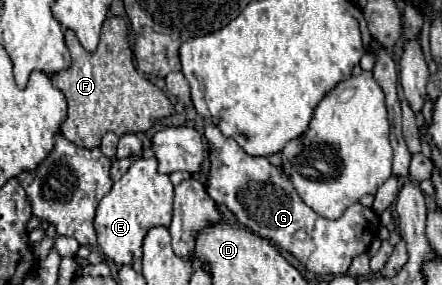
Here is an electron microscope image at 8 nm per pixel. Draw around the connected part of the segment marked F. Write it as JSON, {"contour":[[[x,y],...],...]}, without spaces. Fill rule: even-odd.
{"contour":[[[109,17],[105,21],[101,43],[95,53],[83,51],[75,33],[69,29],[65,31],[65,41],[73,63],[67,71],[59,71],[57,75],[53,75],[51,81],[65,95],[69,105],[69,113],[61,127],[61,135],[77,147],[99,147],[101,137],[107,131],[119,137],[125,133],[147,131],[155,121],[175,113],[175,107],[165,97],[165,93],[153,83],[149,83],[145,77],[141,77],[135,69],[125,19]]]}

